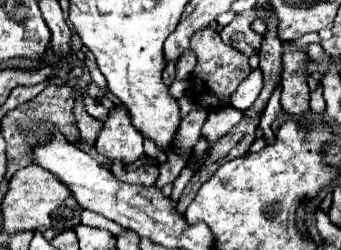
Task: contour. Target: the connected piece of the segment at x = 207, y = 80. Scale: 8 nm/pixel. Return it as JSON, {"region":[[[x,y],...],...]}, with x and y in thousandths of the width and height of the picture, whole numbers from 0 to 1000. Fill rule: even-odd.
{"region":[[[622,112],[581,120],[557,152],[557,192],[575,208],[575,232],[581,232],[557,320],[569,360],[569,400],[587,408],[592,424],[610,424],[610,440],[639,440],[645,424],[669,424],[680,368],[733,296],[727,232],[716,232],[716,216],[704,216],[698,200],[680,200],[680,184],[657,176],[639,128]]]}

